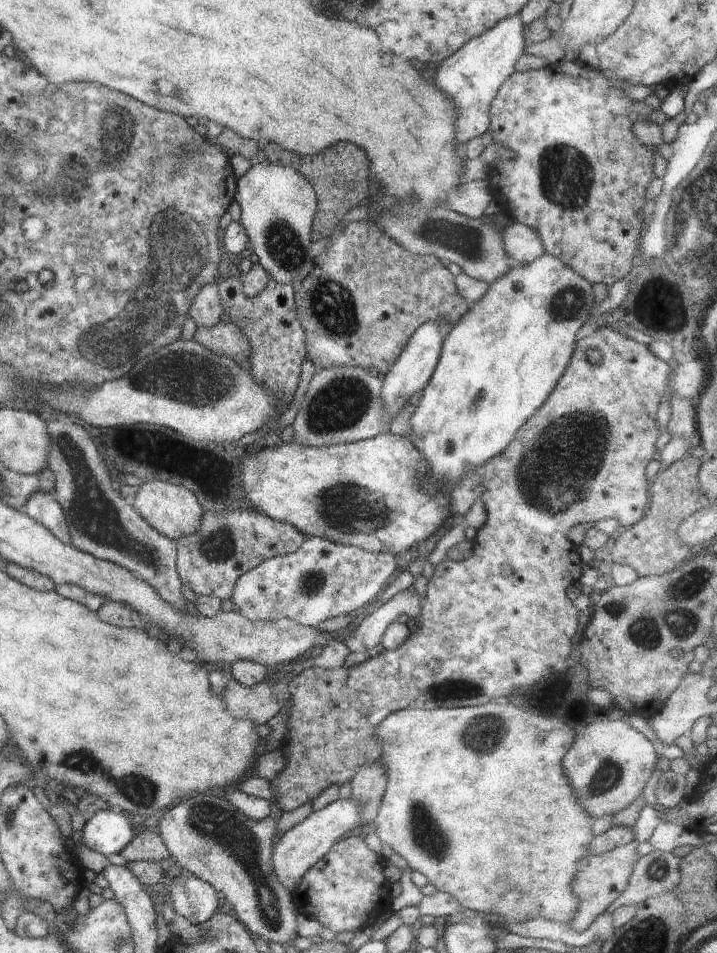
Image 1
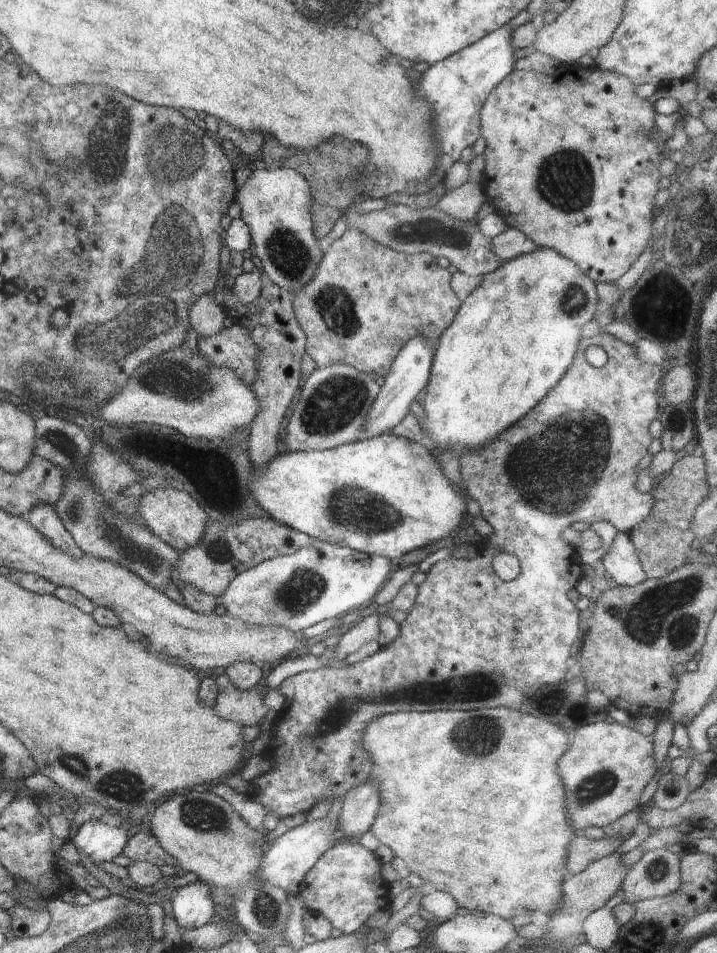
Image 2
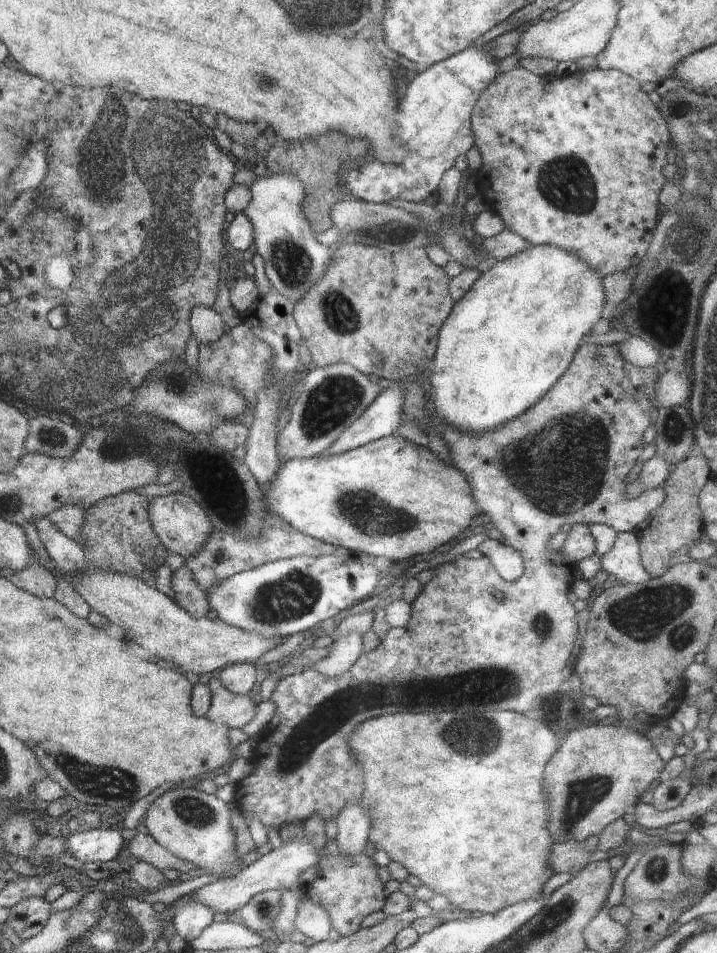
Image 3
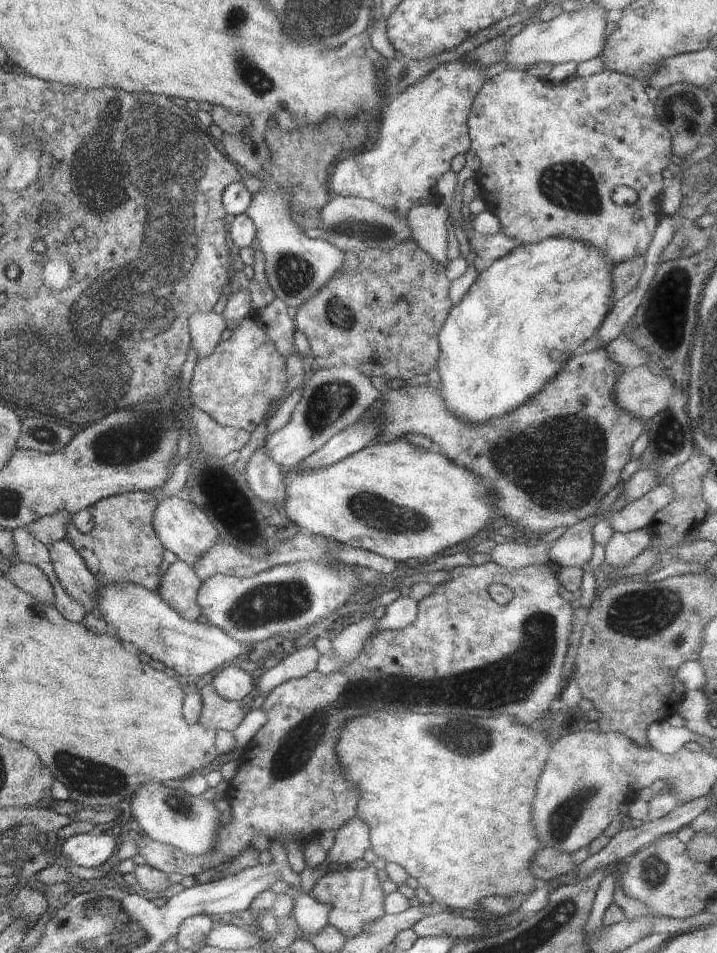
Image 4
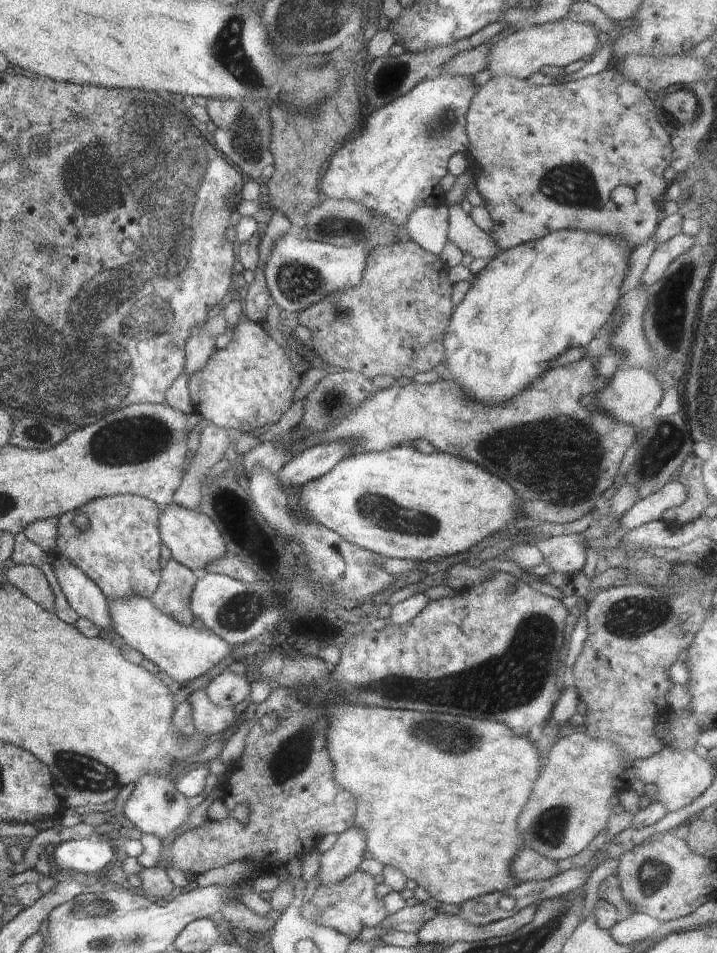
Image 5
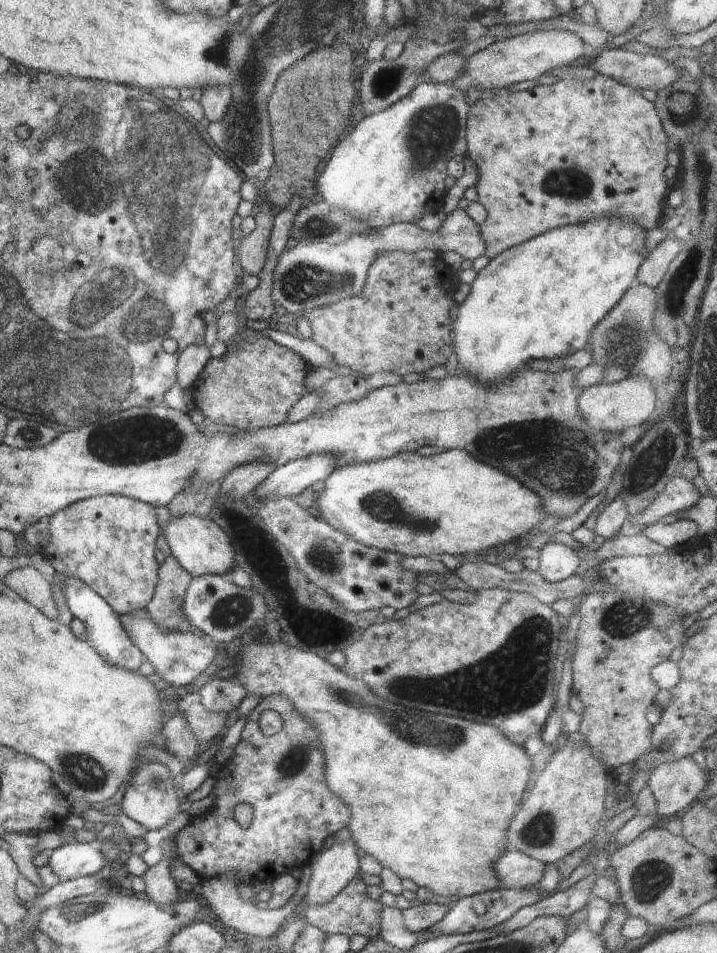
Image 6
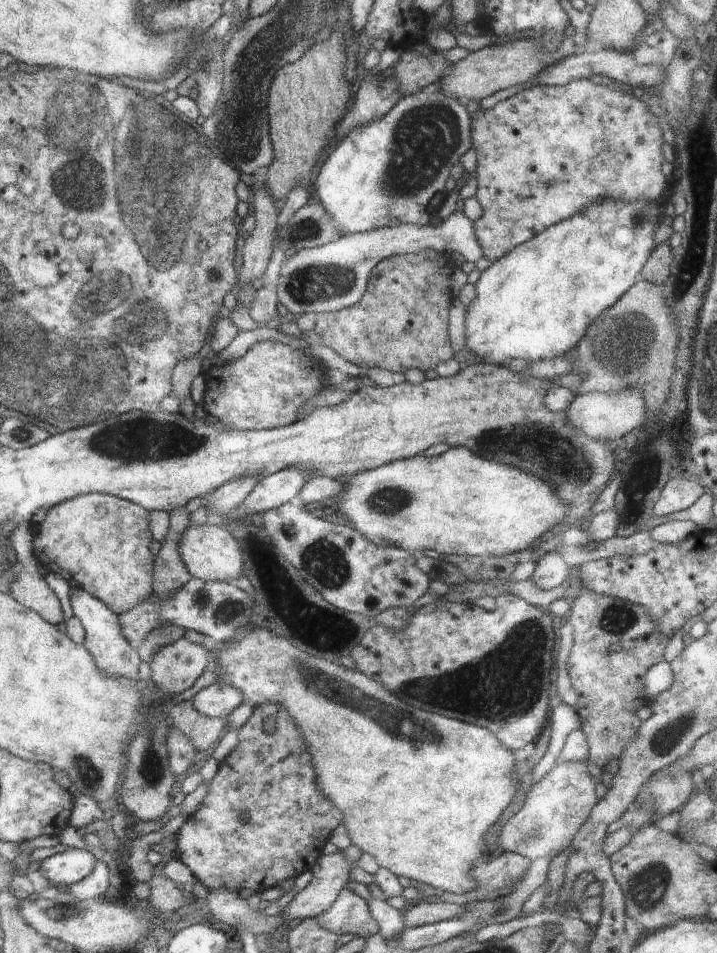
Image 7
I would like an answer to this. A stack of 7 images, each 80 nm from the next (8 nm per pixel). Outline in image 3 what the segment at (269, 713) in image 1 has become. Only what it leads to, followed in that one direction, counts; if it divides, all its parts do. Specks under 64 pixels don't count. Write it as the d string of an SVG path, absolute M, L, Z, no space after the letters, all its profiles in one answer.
M214 676L209 682L210 690L212 690L212 702L210 702L210 708L206 712L206 718L216 722L216 724L226 724L232 728L242 729L249 722L254 719L258 712L258 698L255 697L252 693L244 694L232 694L231 691L228 691L228 688L222 687L222 682L220 682L220 676Z

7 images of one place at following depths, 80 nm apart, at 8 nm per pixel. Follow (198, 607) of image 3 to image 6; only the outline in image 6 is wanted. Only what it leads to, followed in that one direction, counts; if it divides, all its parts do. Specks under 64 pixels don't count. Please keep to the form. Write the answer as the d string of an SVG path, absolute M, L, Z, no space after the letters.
M172 554L166 556L166 560L160 566L159 588L147 607L152 620L164 632L191 631L190 624L180 612L180 600L184 598L186 588L192 580L192 574L184 570Z

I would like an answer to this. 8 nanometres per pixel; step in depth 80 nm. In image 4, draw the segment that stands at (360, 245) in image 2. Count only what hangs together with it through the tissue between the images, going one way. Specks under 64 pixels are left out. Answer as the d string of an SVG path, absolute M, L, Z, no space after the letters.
M414 240L400 242L400 246L394 246L392 250L364 249L356 250L353 253L357 256L357 266L354 271L341 277L344 278L344 282L338 282L340 279L331 281L312 298L309 298L300 308L292 312L295 328L302 331L308 339L312 356L315 358L315 366L319 368L351 366L356 367L356 370L363 371L368 377L372 376L372 378L376 378L376 375L380 375L386 379L401 378L404 381L409 378L416 378L416 374L428 374L430 370L436 369L437 358L440 354L438 335L440 328L444 324L444 320L446 320L453 307L449 297L451 280L444 274L445 264L436 262L434 258L428 256Z

